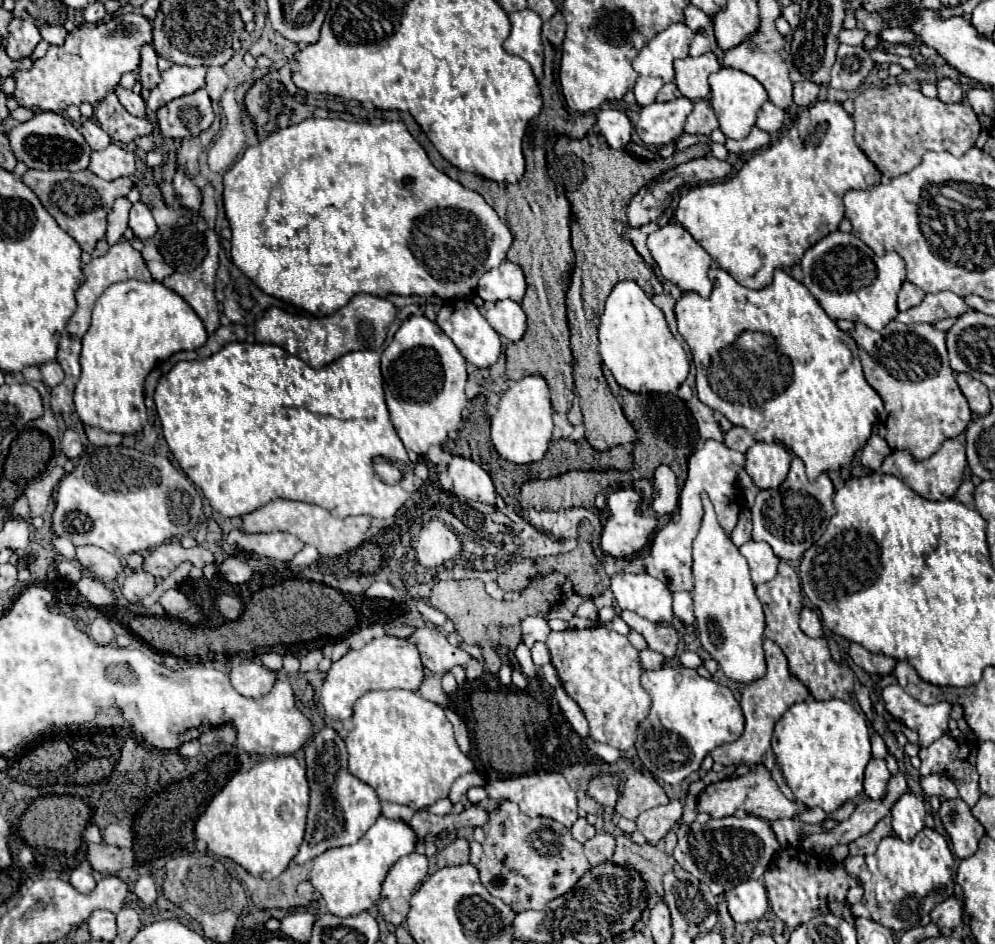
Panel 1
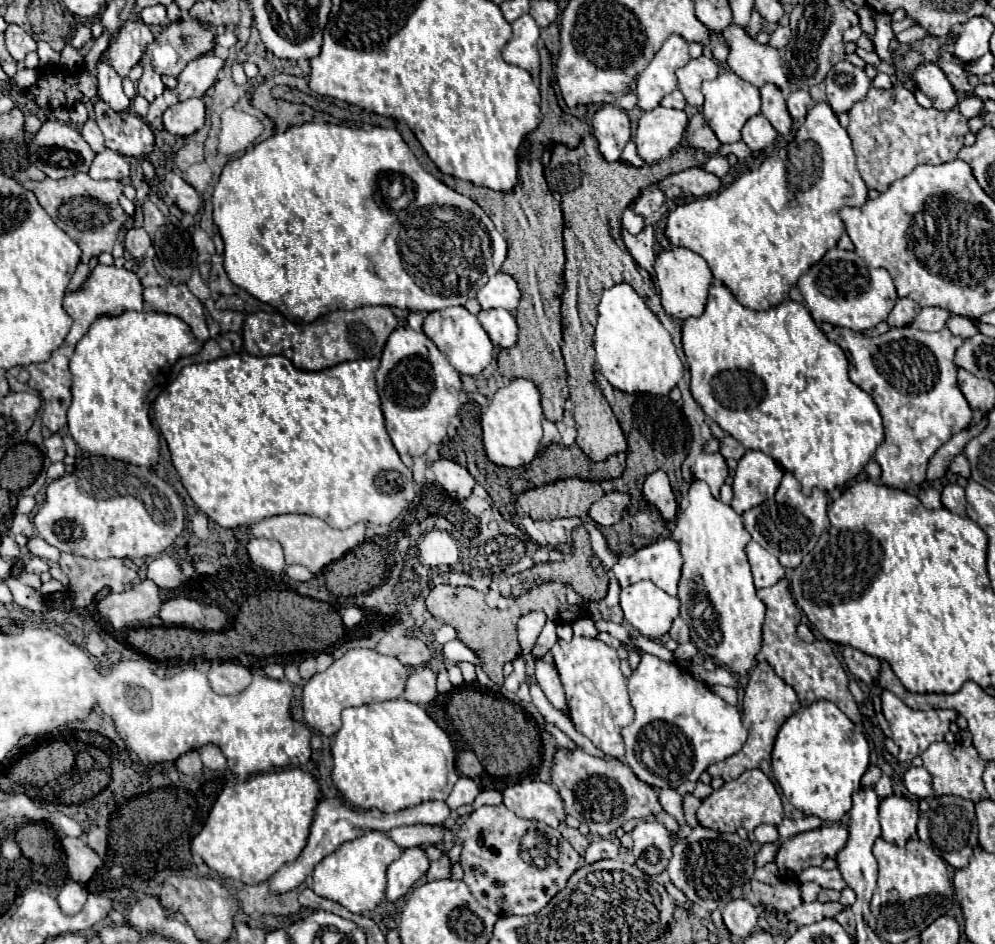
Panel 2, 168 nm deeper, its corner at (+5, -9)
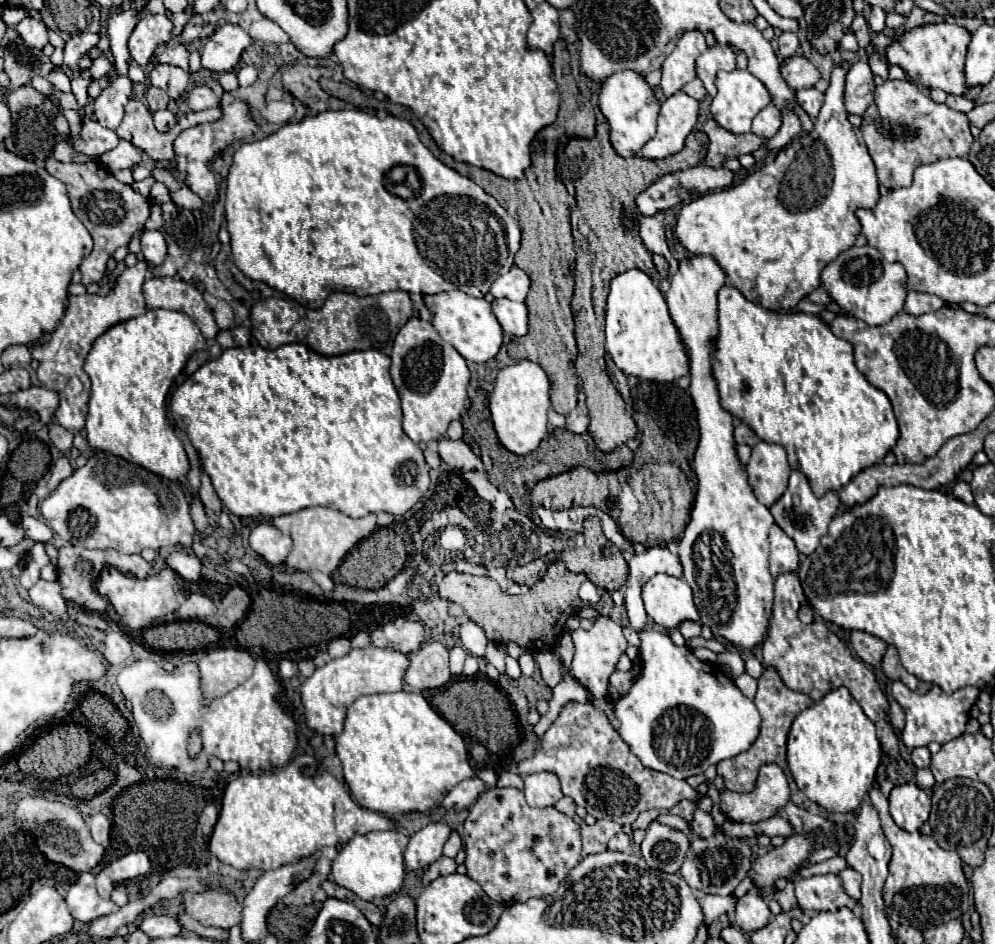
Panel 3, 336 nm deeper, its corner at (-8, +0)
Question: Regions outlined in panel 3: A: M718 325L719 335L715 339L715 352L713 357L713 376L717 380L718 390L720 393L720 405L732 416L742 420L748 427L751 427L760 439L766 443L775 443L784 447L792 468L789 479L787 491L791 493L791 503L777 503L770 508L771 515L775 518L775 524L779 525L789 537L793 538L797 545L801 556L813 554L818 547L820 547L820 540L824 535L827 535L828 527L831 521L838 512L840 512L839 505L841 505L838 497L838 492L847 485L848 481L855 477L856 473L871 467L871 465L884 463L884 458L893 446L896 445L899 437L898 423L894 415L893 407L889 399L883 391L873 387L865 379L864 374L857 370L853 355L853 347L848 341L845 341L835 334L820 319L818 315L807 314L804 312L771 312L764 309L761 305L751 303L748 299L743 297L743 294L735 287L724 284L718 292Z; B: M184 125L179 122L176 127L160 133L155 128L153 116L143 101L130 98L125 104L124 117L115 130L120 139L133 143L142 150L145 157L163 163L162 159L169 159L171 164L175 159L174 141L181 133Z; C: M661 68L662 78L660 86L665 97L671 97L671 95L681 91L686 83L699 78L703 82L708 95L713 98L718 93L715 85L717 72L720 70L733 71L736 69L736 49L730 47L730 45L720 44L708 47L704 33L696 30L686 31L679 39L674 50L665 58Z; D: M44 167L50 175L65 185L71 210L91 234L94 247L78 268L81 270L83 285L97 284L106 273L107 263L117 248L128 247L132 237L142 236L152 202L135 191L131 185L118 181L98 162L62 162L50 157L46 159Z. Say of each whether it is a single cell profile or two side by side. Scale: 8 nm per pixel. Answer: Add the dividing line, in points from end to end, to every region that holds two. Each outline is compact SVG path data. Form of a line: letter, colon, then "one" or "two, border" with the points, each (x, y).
A: two, border (792, 470), (797, 469), (806, 478), (816, 496), (821, 496), (829, 490), (837, 492)
B: one
C: two, border (708, 49), (695, 60), (695, 73), (697, 77)
D: one

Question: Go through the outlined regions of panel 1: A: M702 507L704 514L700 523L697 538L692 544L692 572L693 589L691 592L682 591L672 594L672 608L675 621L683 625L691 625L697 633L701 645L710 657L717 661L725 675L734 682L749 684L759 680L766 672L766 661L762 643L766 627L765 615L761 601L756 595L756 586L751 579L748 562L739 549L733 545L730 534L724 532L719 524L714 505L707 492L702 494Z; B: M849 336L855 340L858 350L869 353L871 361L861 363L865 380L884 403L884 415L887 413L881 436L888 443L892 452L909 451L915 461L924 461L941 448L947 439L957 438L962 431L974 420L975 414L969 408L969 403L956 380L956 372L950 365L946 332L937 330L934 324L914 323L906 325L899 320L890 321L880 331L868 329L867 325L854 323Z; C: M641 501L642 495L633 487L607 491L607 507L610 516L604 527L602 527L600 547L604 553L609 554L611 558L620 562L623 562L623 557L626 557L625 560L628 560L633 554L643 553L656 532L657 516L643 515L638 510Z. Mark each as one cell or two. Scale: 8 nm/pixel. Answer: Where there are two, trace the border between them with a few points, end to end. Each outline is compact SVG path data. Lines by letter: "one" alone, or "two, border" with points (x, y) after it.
A: two, border (690, 592), (692, 613), (695, 619), (694, 627)
B: one
C: one

